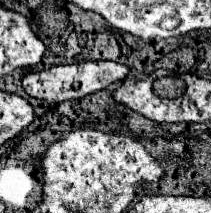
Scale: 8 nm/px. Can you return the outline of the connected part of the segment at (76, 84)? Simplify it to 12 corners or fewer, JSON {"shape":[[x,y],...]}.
{"shape":[[98,60],[28,72],[38,100],[78,100],[124,80],[124,64]]}

